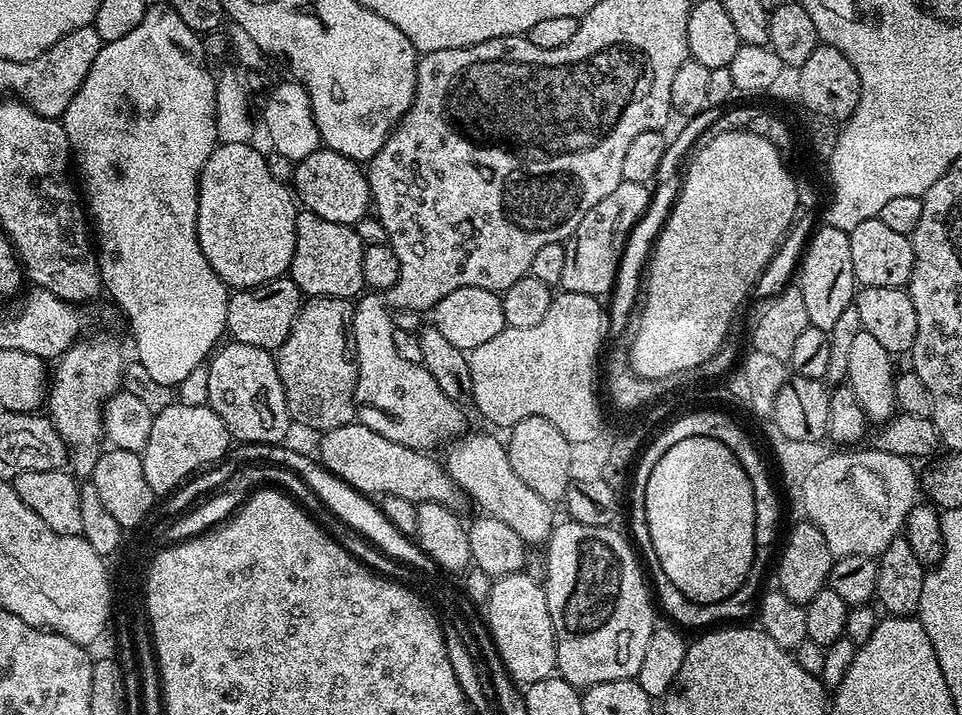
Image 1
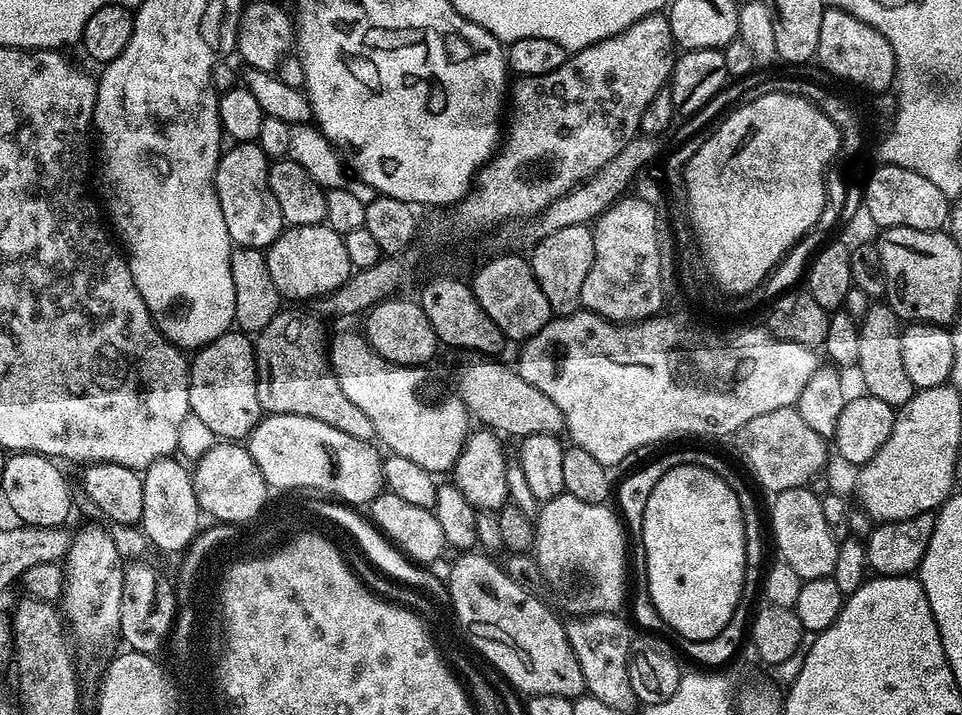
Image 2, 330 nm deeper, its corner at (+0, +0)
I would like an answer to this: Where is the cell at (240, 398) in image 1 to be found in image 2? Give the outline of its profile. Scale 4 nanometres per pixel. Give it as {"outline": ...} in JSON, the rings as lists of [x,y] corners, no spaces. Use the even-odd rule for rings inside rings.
{"outline":[[[229,330],[214,338],[204,348],[199,349],[191,357],[188,370],[188,389],[190,390],[191,415],[197,416],[203,424],[224,442],[240,442],[256,428],[262,418],[262,409],[258,402],[258,386],[256,385],[256,350],[253,341],[239,330]]]}

